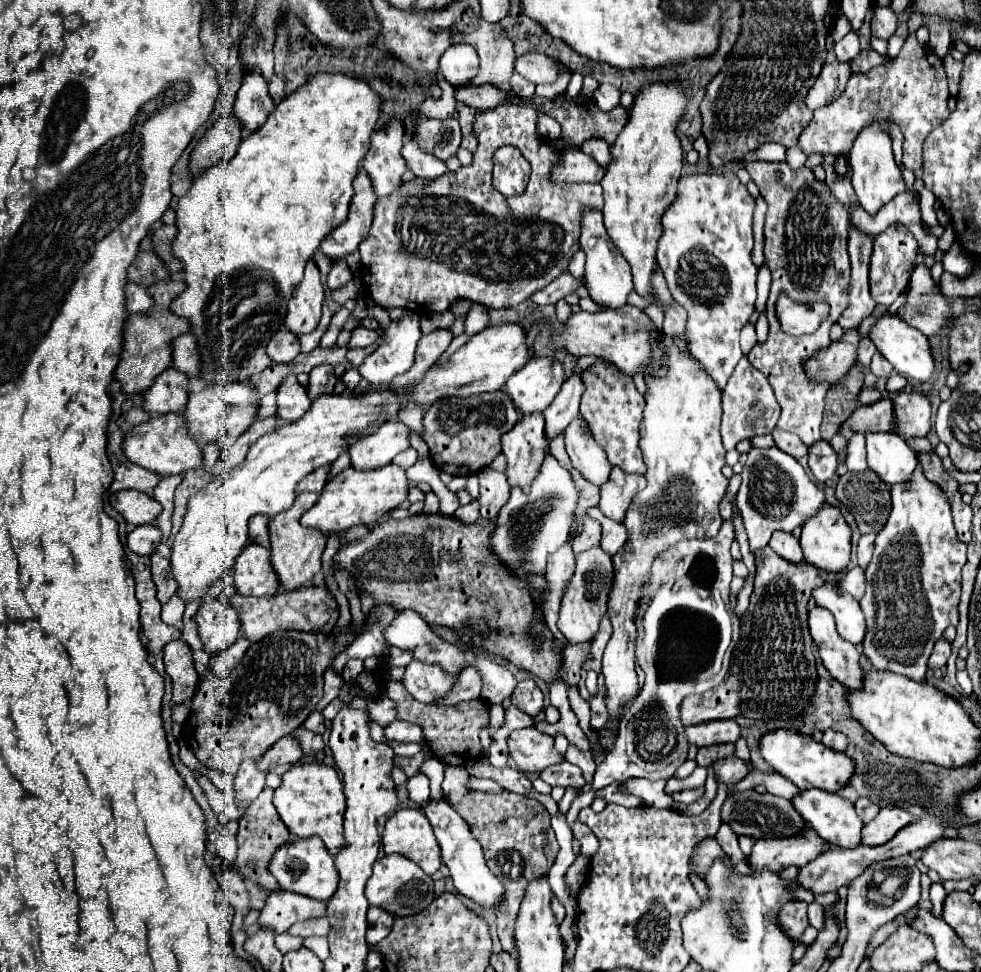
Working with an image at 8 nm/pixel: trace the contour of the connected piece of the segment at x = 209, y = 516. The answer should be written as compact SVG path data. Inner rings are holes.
M389 388L369 390L365 396L359 398L343 398L331 394L313 400L309 412L301 420L285 424L277 428L273 434L265 434L263 438L259 438L239 466L229 470L227 474L215 476L213 482L209 482L189 500L183 528L175 536L171 554L171 568L179 586L177 596L185 604L193 600L201 602L207 590L227 570L231 570L235 558L247 544L249 540L247 524L251 516L255 514L275 516L283 510L289 510L289 506L295 500L295 486L299 484L301 478L305 478L319 466L331 464L341 454L341 448L343 452L349 452L349 448L355 442L359 442L367 434L373 434L383 424L375 420L395 418L399 408L401 400Z

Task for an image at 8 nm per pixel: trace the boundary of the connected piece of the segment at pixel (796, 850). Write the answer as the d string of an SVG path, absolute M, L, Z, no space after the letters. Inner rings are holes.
M805 824L805 828L793 838L759 838L753 846L749 862L757 868L767 866L769 870L781 870L791 864L801 868L821 856L825 846L829 846L829 842Z

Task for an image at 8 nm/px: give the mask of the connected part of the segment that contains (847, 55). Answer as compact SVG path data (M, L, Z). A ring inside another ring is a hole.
M849 30L849 34L835 44L837 60L849 62L849 60L853 60L859 52L861 52L861 44L859 44L859 34L857 34L855 30Z

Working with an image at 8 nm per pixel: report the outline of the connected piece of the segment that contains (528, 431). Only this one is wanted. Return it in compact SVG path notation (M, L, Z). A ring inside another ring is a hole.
M523 414L517 426L503 434L501 442L507 456L509 484L519 486L523 492L527 492L539 472L543 454L547 450L543 414Z

